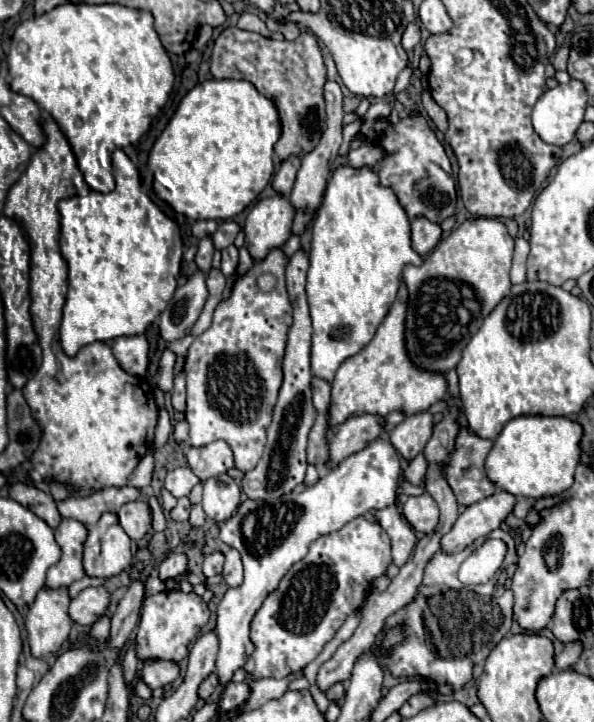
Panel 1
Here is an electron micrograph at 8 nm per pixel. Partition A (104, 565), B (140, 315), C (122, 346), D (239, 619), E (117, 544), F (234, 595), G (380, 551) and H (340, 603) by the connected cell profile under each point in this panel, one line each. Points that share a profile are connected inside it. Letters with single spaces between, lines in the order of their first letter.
A E
B
C
D F
G H

